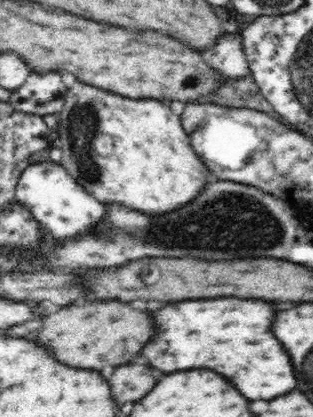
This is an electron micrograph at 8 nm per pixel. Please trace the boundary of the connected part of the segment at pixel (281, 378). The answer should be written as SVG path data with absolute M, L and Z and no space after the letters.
M207 299L207 301L179 301L167 303L151 311L157 335L149 341L141 355L147 357L149 365L165 373L185 371L185 369L213 369L215 373L227 377L231 385L241 391L247 399L273 399L295 389L295 375L291 373L291 361L287 361L285 349L273 337L269 325L273 321L275 309L263 301L243 301L243 299Z

